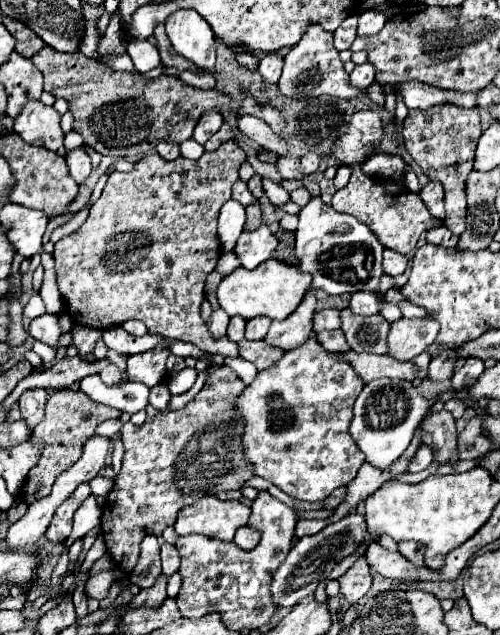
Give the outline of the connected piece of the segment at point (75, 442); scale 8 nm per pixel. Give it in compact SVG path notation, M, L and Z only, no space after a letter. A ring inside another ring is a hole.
M55 390L45 404L45 418L33 428L33 434L31 434L33 442L39 442L39 440L43 442L41 458L29 470L27 480L25 480L23 488L19 490L17 498L25 504L33 504L33 502L49 496L55 478L61 472L65 472L67 468L71 468L71 464L75 464L77 448L83 446L83 440L87 440L87 436L91 436L95 432L99 422L109 420L109 418L119 418L119 416L121 416L119 410L97 404L81 390Z

